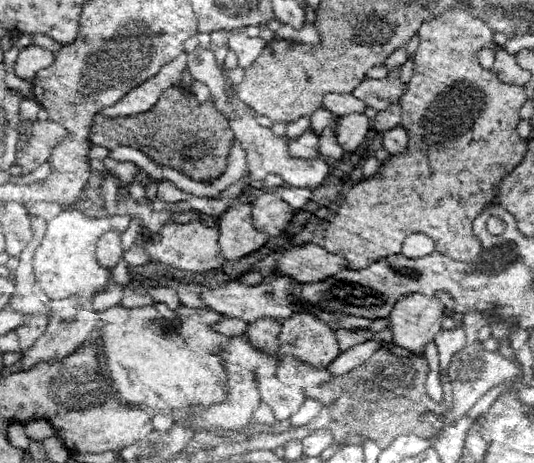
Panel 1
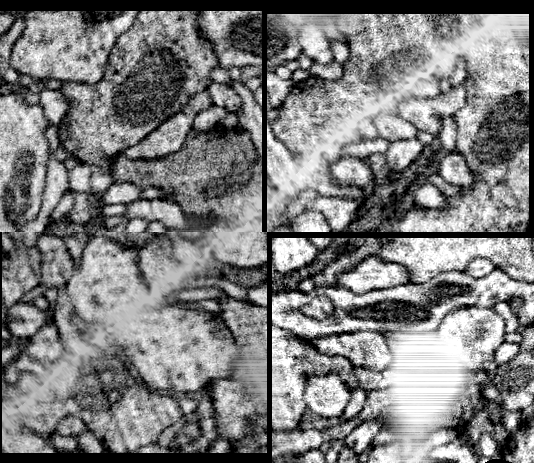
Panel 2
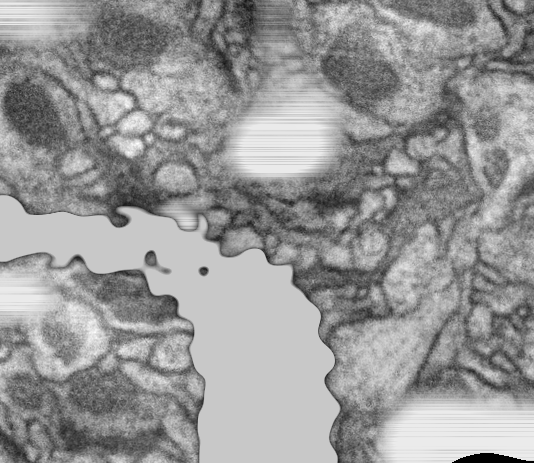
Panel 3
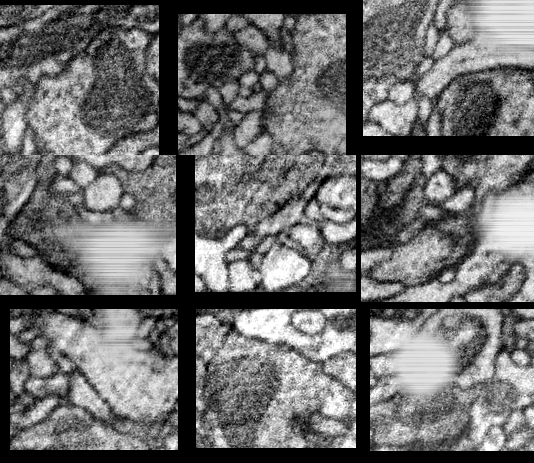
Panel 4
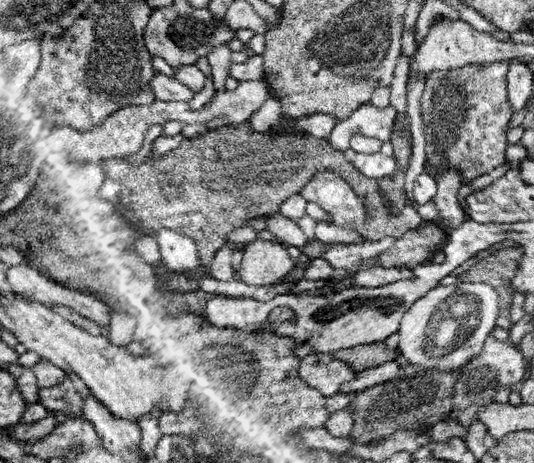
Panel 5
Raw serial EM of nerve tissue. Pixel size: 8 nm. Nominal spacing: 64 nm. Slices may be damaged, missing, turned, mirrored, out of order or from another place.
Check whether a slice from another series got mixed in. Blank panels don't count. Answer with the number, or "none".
none

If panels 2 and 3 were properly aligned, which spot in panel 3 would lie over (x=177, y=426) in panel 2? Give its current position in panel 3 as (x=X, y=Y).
(x=372, y=455)

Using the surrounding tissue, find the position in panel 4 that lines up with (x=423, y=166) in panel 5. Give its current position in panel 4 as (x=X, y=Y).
(x=443, y=166)

